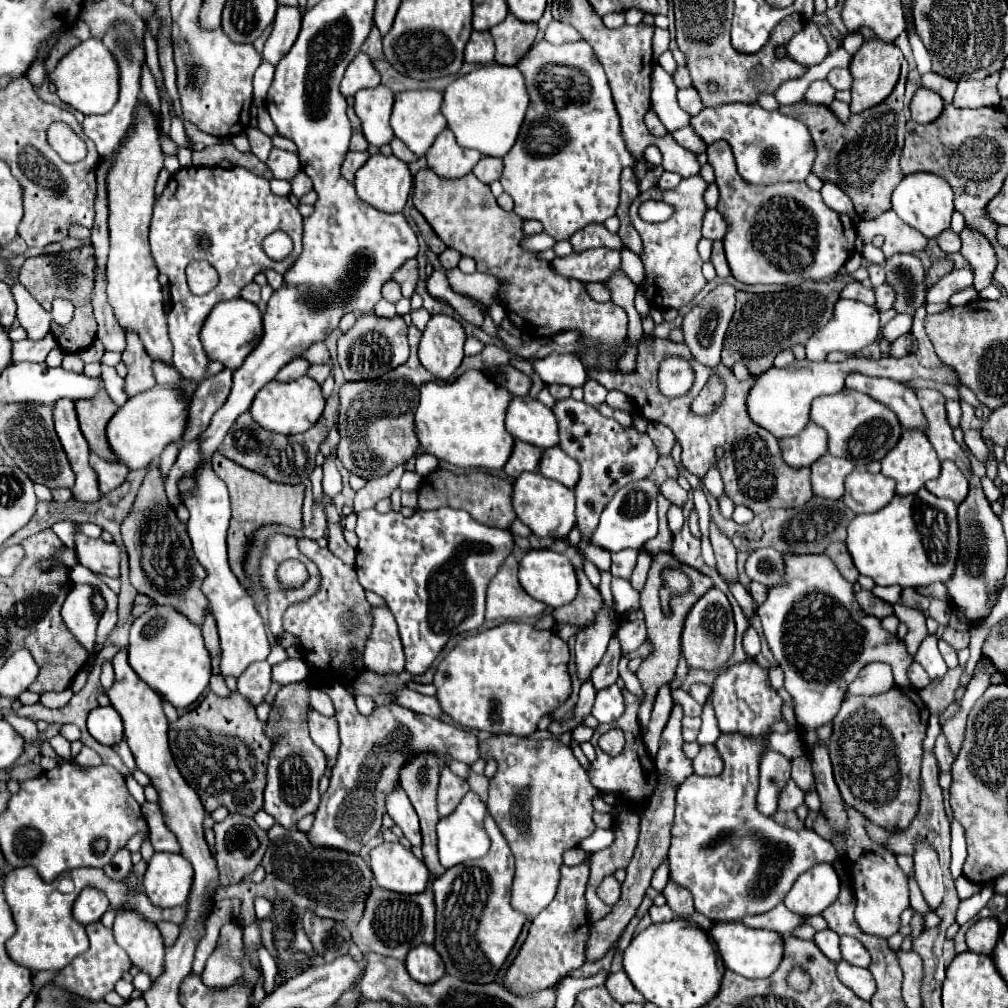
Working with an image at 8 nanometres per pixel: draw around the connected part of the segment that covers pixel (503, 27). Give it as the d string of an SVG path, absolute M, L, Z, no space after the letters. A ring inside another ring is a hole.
M508 15L502 23L490 29L496 43L494 61L498 65L516 65L534 45L536 31L536 23L524 23L514 15Z

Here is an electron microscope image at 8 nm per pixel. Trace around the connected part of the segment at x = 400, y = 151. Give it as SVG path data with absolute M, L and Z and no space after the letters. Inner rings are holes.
M394 137L392 141L390 141L390 147L392 147L392 153L398 157L398 159L402 159L402 161L406 161L406 163L412 163L412 161L416 161L418 157L398 139L398 137Z

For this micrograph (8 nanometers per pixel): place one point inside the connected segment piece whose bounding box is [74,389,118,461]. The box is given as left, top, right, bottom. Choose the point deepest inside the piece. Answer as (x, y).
(93, 413)

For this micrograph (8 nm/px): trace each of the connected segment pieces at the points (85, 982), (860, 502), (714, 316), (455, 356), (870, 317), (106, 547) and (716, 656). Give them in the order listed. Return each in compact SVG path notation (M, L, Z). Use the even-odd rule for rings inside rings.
M100 921L88 923L86 933L90 939L90 947L60 971L60 975L56 977L56 983L74 989L74 993L78 993L80 997L90 997L92 1001L100 1001L106 993L114 989L116 981L122 979L122 973L128 971L132 965L130 965L130 959L126 957L126 951L122 951L116 945L112 931L106 929Z
M856 469L846 479L846 493L842 501L854 511L854 513L874 513L882 509L894 495L894 481L890 477L884 477L882 473L868 473Z
M718 285L712 289L696 307L692 307L682 321L682 331L684 331L684 343L690 347L692 355L706 367L716 367L720 363L720 351L722 351L722 341L726 337L732 313L734 313L734 293L736 289L732 285Z
M434 315L422 333L418 357L434 377L448 379L462 363L464 341L466 331L456 319Z
M840 299L836 303L834 315L828 321L828 325L824 329L820 329L818 333L814 333L814 337L808 339L806 359L808 361L824 361L826 355L832 351L844 351L848 355L854 355L856 351L874 343L878 337L878 331L880 331L880 313L876 307L870 307L870 305L866 305L862 301L854 301L854 299Z
M84 533L74 535L78 563L88 567L96 575L118 577L120 575L120 547L116 543L106 543L104 539L92 539Z
M712 587L704 597L700 597L686 617L686 625L682 631L682 655L686 659L688 669L704 669L704 671L720 671L734 651L734 617L732 607L726 595Z

